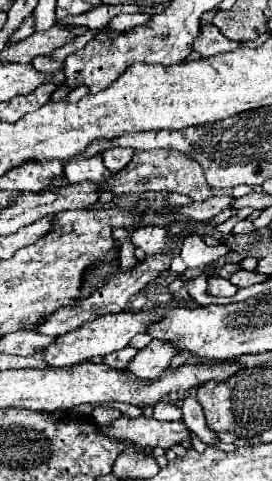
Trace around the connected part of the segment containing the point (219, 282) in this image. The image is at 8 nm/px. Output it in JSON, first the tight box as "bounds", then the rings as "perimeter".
{"bounds":[208,277,238,297],"perimeter":[[[210,277],[208,279],[208,293],[212,295],[222,295],[222,297],[232,297],[236,295],[238,287],[233,285],[229,280],[220,277]]]}

